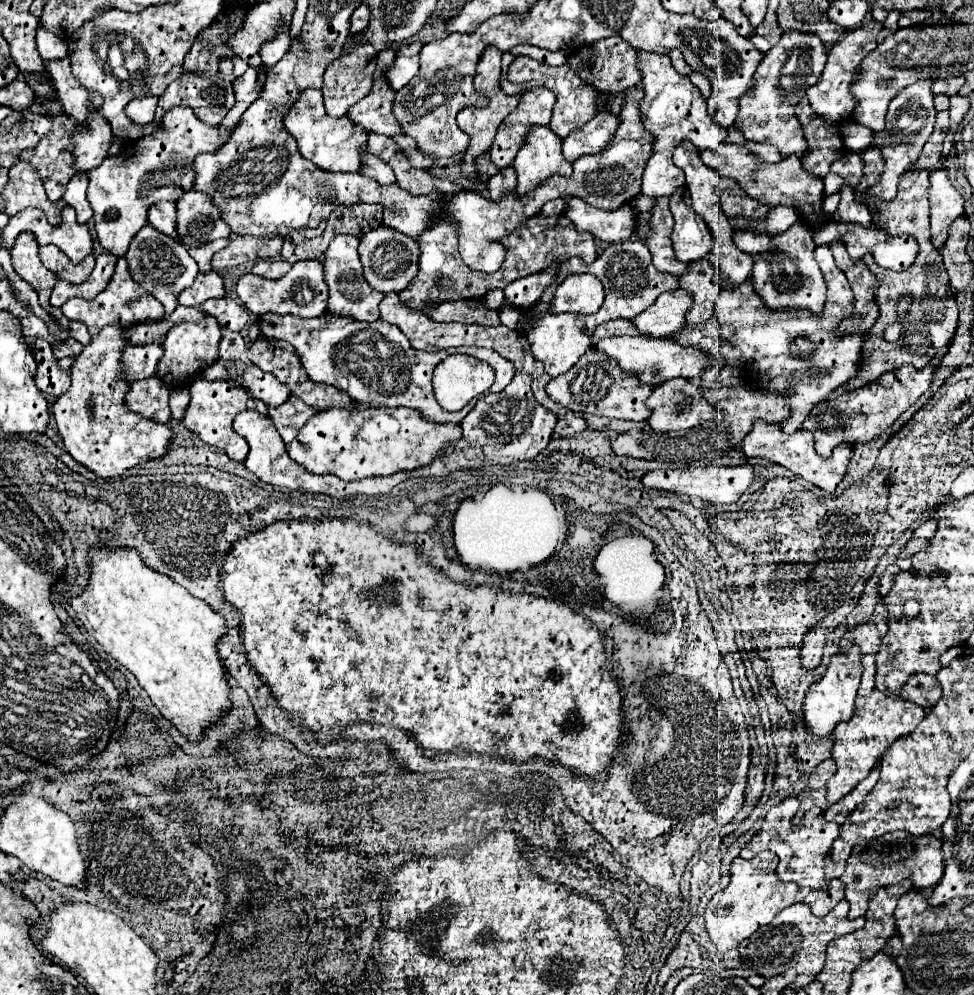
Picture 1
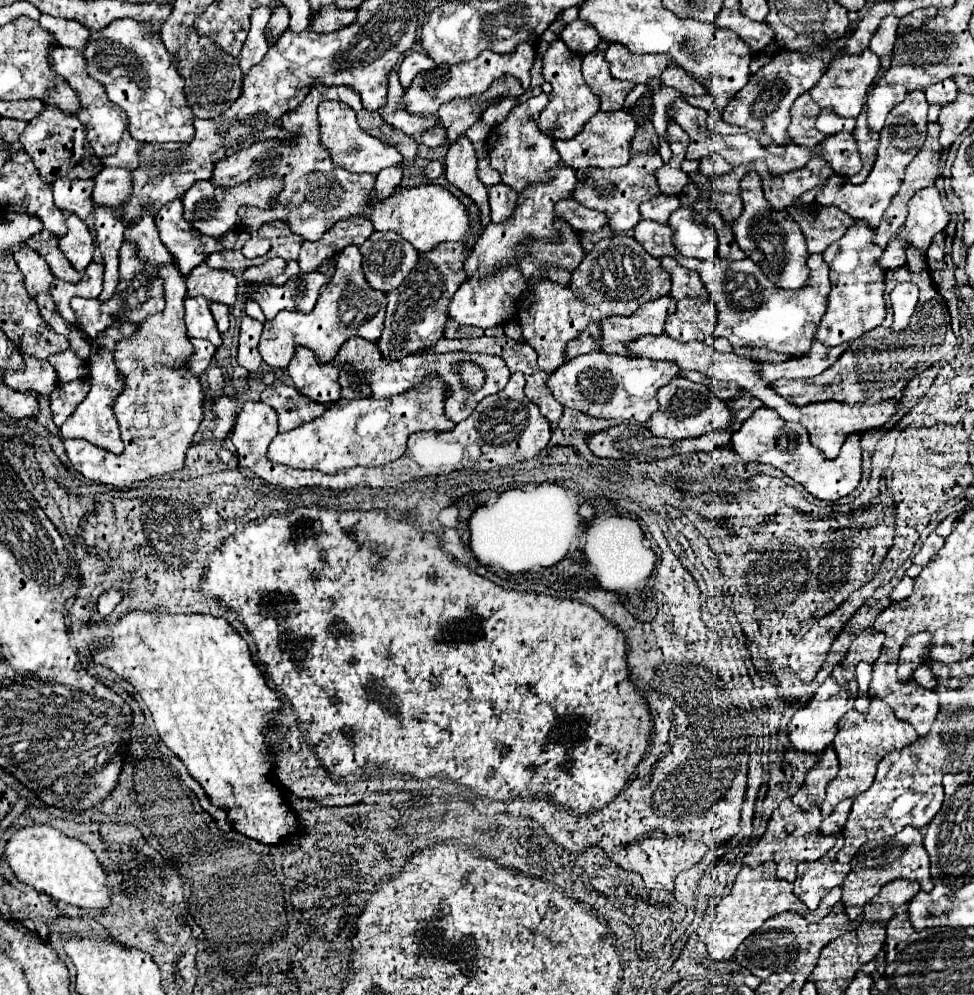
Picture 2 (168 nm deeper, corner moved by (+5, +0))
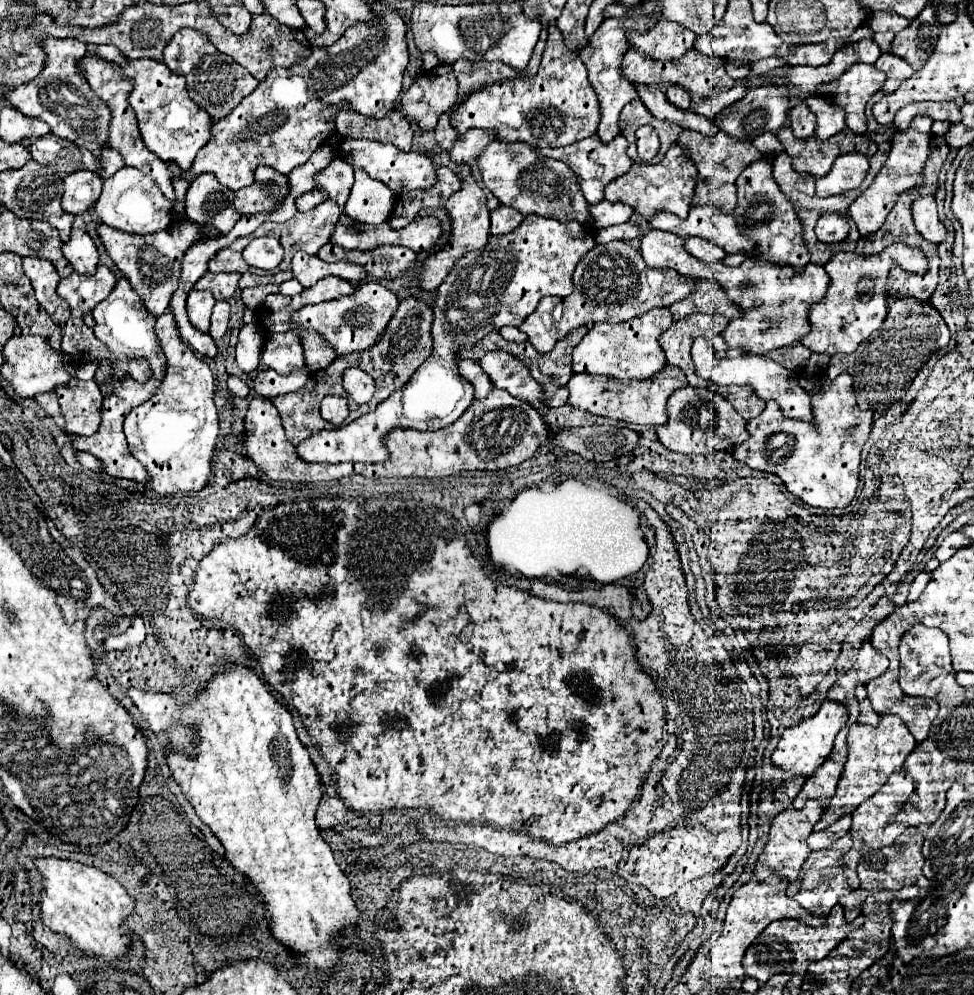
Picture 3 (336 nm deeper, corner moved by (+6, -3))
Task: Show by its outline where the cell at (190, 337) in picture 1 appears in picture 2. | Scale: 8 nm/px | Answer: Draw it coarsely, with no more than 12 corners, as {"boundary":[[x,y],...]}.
{"boundary":[[204,296],[186,298],[186,330],[190,338],[222,344]]}

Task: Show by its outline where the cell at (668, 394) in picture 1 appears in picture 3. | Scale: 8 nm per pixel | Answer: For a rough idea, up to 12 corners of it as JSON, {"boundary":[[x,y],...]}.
{"boundary":[[689,385],[667,401],[657,427],[683,455],[747,439],[747,421],[711,389]]}

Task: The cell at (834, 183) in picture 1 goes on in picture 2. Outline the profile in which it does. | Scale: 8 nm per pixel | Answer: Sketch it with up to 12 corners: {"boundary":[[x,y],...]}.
{"boundary":[[910,92],[886,118],[868,178],[832,176],[816,202],[868,228],[926,140],[928,104]]}

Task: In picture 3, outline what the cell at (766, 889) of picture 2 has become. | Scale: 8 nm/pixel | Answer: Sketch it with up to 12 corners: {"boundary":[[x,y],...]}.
{"boundary":[[769,875],[733,893],[711,943],[715,975],[745,975],[747,947],[775,919],[821,927],[825,915],[785,895]]}

